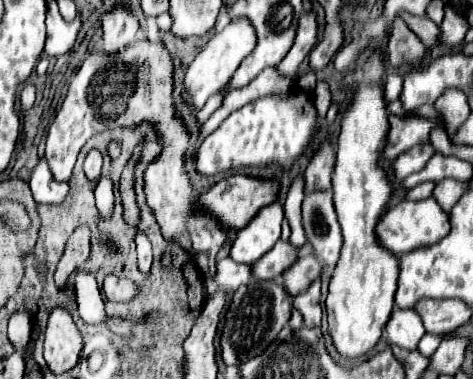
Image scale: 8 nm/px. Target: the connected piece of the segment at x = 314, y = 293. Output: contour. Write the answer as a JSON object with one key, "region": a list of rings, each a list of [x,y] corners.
{"region":[[[315,280],[305,292],[293,298],[293,306],[303,314],[305,326],[321,326],[321,282]]]}

